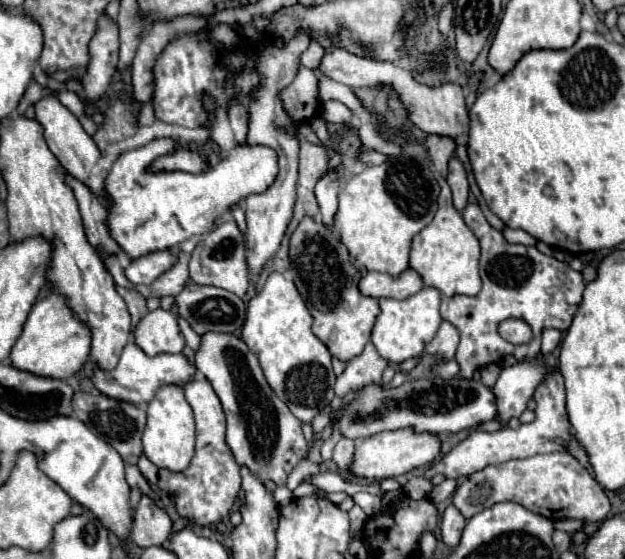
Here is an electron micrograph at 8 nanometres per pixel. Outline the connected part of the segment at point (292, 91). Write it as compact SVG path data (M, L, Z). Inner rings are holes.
M301 67L295 81L281 93L285 109L297 123L309 123L319 111L317 99L317 75L311 69Z

